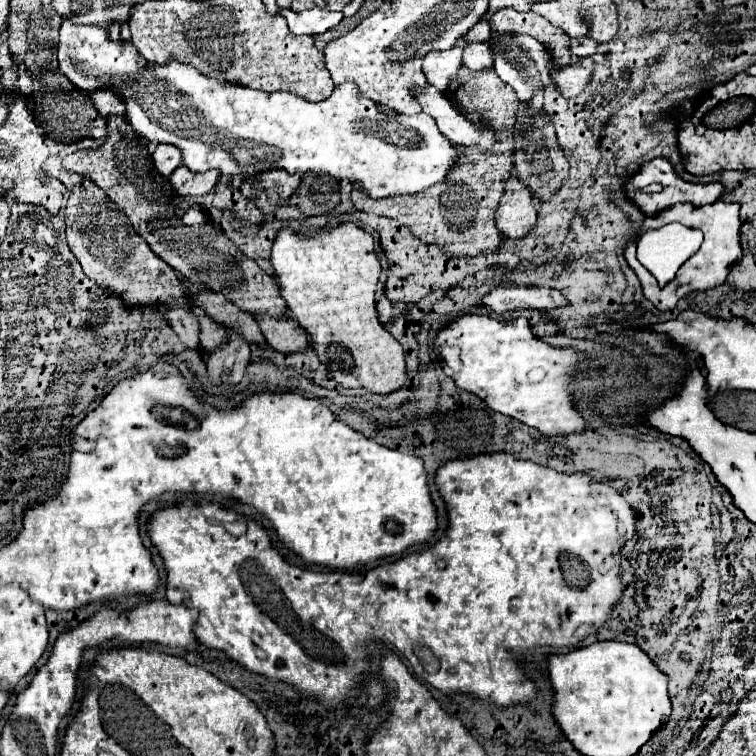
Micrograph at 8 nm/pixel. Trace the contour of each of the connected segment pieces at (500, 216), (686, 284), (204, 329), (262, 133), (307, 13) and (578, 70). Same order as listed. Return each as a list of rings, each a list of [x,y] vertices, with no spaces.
[[[511,172],[495,212],[495,222],[507,238],[523,238],[537,222],[537,206],[529,188]]]
[[[717,200],[713,204],[705,204],[705,206],[691,206],[691,204],[673,204],[669,206],[667,210],[661,210],[661,214],[657,216],[651,216],[651,218],[645,218],[643,220],[643,228],[661,228],[665,224],[671,224],[671,222],[679,222],[679,224],[685,224],[685,226],[695,226],[699,228],[705,238],[703,238],[703,244],[699,248],[697,254],[693,254],[683,266],[681,270],[677,272],[675,280],[669,282],[665,288],[659,288],[657,286],[657,280],[639,264],[639,260],[635,258],[635,244],[633,242],[627,242],[625,250],[623,250],[623,256],[627,260],[627,264],[631,266],[631,270],[637,274],[637,278],[641,280],[641,286],[643,286],[643,294],[647,300],[651,300],[659,310],[671,310],[675,308],[675,304],[679,302],[679,298],[683,298],[685,294],[689,292],[695,292],[695,290],[707,290],[707,288],[713,288],[713,286],[721,286],[729,274],[729,270],[743,258],[743,248],[739,244],[739,228],[741,228],[741,220],[739,220],[739,204],[733,204],[733,202],[723,202],[723,200]]]
[[[203,310],[197,316],[199,316],[199,324],[201,324],[201,334],[199,334],[201,348],[211,352],[211,350],[215,350],[217,346],[221,346],[225,342],[227,330],[225,330],[225,326],[219,326],[217,322],[213,322]]]
[[[69,20],[63,22],[61,30],[59,30],[59,46],[57,46],[57,52],[59,52],[59,70],[81,90],[85,92],[91,92],[91,90],[101,90],[101,88],[115,88],[117,94],[121,96],[121,100],[125,100],[125,118],[127,118],[127,124],[133,126],[135,132],[139,132],[141,136],[145,136],[149,142],[165,142],[165,144],[173,144],[177,148],[181,148],[183,152],[183,164],[193,170],[193,172],[205,172],[205,170],[211,170],[211,168],[217,168],[223,176],[223,180],[245,180],[245,178],[251,178],[255,176],[257,172],[263,172],[263,170],[269,170],[269,168],[283,168],[287,170],[289,174],[305,174],[305,172],[327,172],[329,176],[337,178],[337,180],[351,180],[351,182],[357,182],[361,184],[361,188],[371,196],[371,198],[387,198],[387,196],[401,196],[401,194],[417,194],[417,192],[423,192],[427,190],[429,186],[441,182],[447,172],[451,170],[455,158],[457,158],[457,148],[439,132],[437,124],[433,122],[433,118],[425,112],[419,112],[415,116],[403,116],[403,114],[395,114],[395,116],[387,116],[383,114],[377,104],[373,100],[367,100],[367,98],[361,98],[359,96],[359,90],[357,90],[357,84],[355,82],[343,82],[339,86],[335,86],[333,94],[323,100],[323,102],[307,102],[305,98],[297,96],[297,94],[289,94],[289,92],[263,92],[263,90],[251,90],[251,88],[245,88],[237,82],[219,82],[217,78],[207,78],[205,74],[201,74],[197,68],[193,68],[191,64],[183,64],[183,62],[177,62],[177,60],[169,60],[169,64],[139,64],[139,52],[135,50],[133,42],[115,42],[109,38],[107,30],[101,28],[101,26],[95,26],[95,24],[73,24]]]
[[[279,8],[281,16],[287,20],[291,32],[297,35],[315,36],[331,30],[343,20],[341,12],[329,12],[329,10],[303,10],[293,12],[291,8]]]
[[[579,58],[577,62],[573,62],[573,66],[553,66],[553,62],[549,62],[549,72],[559,92],[565,98],[575,98],[587,86],[593,66],[595,64],[591,58]]]

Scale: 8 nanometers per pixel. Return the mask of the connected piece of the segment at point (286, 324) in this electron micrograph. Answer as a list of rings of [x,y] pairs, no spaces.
[[[255,316],[257,324],[265,336],[265,340],[279,352],[291,354],[291,352],[301,352],[307,348],[307,332],[301,328],[301,324],[291,318],[273,318],[273,316]]]

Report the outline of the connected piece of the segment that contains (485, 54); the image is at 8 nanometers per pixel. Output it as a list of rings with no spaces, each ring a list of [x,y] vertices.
[[[467,42],[463,48],[463,64],[469,70],[483,70],[493,66],[493,52],[483,42]]]

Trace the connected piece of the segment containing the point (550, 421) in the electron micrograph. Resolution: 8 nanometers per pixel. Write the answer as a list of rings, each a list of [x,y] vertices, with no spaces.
[[[467,314],[467,316],[455,318],[443,330],[439,330],[437,336],[435,336],[435,344],[437,346],[449,344],[449,346],[459,346],[461,348],[463,366],[461,366],[459,372],[449,372],[449,376],[455,380],[457,388],[467,390],[471,394],[477,394],[491,410],[507,414],[507,416],[539,430],[545,436],[571,434],[571,432],[581,432],[585,428],[585,420],[573,408],[571,394],[569,394],[569,388],[567,388],[575,368],[585,364],[585,356],[577,354],[575,350],[553,348],[553,346],[545,344],[543,340],[535,338],[531,334],[531,326],[527,324],[525,318],[495,320],[495,318],[489,318],[489,316]]]

